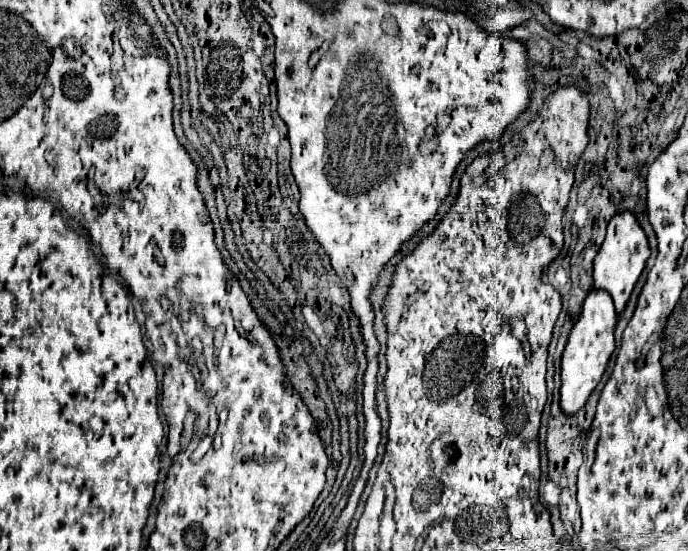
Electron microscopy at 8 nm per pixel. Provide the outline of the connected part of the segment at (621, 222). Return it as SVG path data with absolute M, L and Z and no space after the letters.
M621 211L621 213L613 215L607 225L605 241L593 261L593 281L595 281L595 289L609 291L617 313L621 313L625 309L625 303L627 303L647 259L649 259L649 241L645 237L643 229L639 227L635 215L631 211Z

